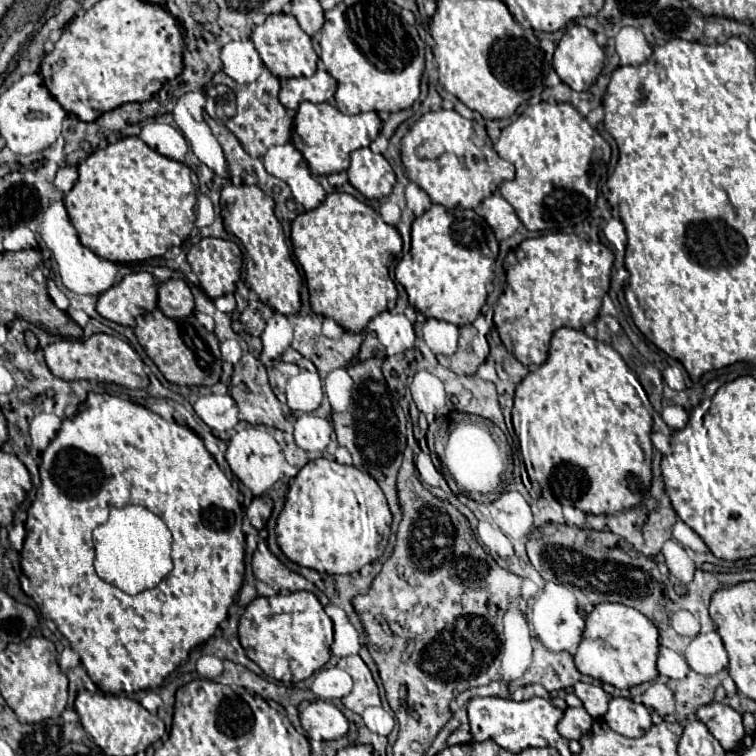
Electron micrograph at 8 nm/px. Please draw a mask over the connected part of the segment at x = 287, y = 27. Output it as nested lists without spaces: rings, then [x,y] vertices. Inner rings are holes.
[[[284,13],[270,15],[262,25],[254,27],[252,43],[254,43],[256,51],[260,53],[268,71],[278,79],[282,79],[282,77],[286,77],[286,79],[290,79],[290,77],[310,77],[316,71],[318,55],[314,53],[310,37],[300,29],[298,21],[292,15],[284,15]]]

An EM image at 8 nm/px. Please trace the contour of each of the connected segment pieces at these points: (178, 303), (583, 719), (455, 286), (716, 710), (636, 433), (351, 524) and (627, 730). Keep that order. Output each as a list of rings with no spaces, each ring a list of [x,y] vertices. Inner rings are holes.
[[[170,279],[158,287],[158,309],[170,319],[190,317],[194,313],[194,297],[186,281]]]
[[[566,709],[556,729],[564,739],[580,739],[592,727],[592,721],[586,709]]]
[[[432,205],[412,223],[412,249],[400,259],[394,273],[408,293],[410,307],[460,327],[474,323],[480,315],[492,287],[496,257],[498,241],[480,215],[472,209],[448,211],[442,205]]]
[[[708,703],[698,709],[696,717],[708,727],[708,731],[718,739],[724,751],[732,751],[736,743],[744,737],[742,715],[728,705]]]
[[[560,327],[552,335],[552,345],[548,351],[548,361],[542,363],[536,371],[530,371],[522,383],[516,387],[514,404],[512,409],[512,422],[519,440],[519,447],[523,462],[531,481],[540,483],[542,491],[550,491],[550,495],[560,503],[560,505],[572,505],[584,513],[618,513],[622,509],[630,509],[638,505],[650,491],[650,481],[652,481],[652,443],[650,443],[650,433],[652,433],[652,405],[638,381],[638,377],[628,369],[620,353],[612,347],[606,345],[598,339],[588,337],[584,331],[576,331],[570,327]]]
[[[334,459],[306,463],[290,481],[286,503],[276,521],[276,537],[282,553],[320,573],[350,575],[380,557],[380,543],[390,531],[392,513],[378,483],[354,465],[340,465]]]
[[[614,697],[610,701],[604,721],[610,729],[624,737],[642,737],[652,727],[650,711],[642,703],[634,703],[632,699],[624,697]]]

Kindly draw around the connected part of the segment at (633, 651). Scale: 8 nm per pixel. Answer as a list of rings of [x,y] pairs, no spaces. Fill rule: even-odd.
[[[600,603],[586,617],[586,629],[582,643],[574,655],[578,671],[610,683],[618,689],[630,689],[634,685],[658,679],[658,649],[660,635],[656,625],[640,611],[622,603]]]

